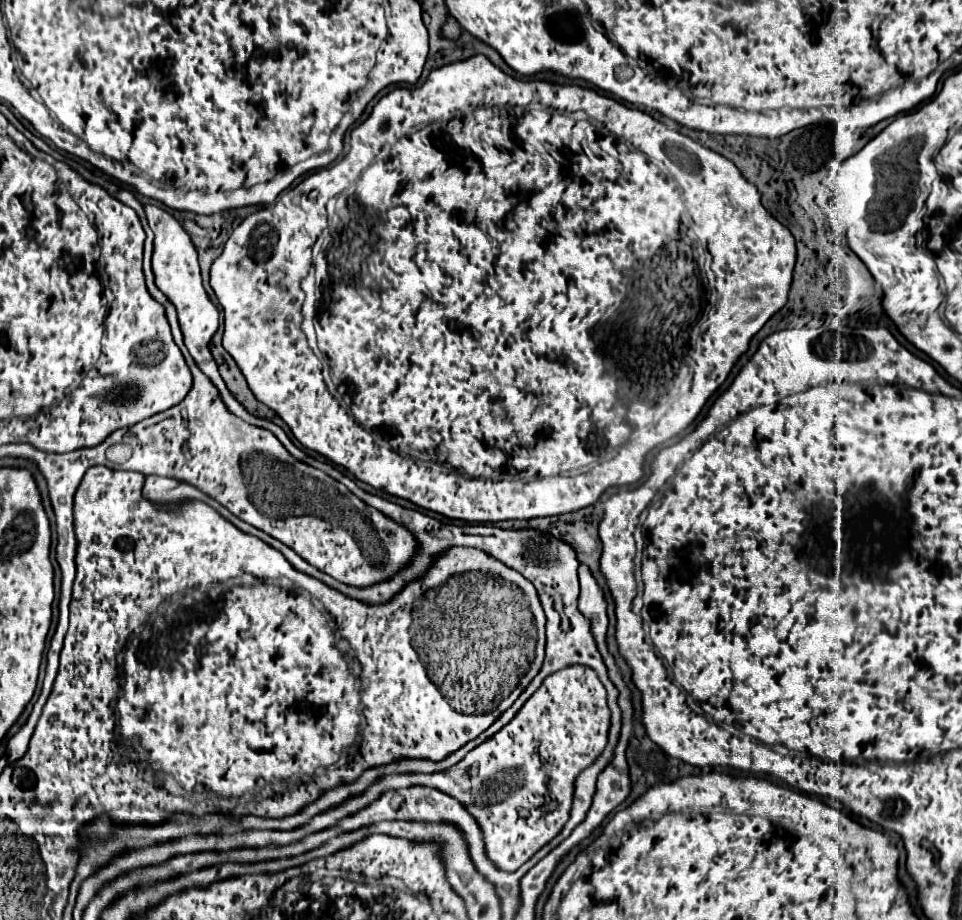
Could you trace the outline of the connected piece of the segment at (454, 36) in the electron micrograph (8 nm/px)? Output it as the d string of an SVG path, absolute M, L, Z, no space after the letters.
M451 15L447 17L447 21L445 21L445 25L443 25L443 35L447 37L447 39L451 39L451 41L457 41L459 37L461 37L461 33L463 33L463 29L457 25L457 21L455 19L451 19Z

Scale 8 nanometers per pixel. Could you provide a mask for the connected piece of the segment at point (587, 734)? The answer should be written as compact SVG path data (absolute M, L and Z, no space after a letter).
M581 665L565 667L565 671L555 671L541 683L509 725L471 749L457 765L443 771L443 775L435 777L433 773L429 787L459 799L485 831L485 849L489 859L503 871L517 871L557 833L561 833L561 827L569 821L569 807L573 807L573 781L577 781L577 775L593 765L603 753L607 747L609 727L611 711L607 705L607 691L597 679L597 673L591 667Z

